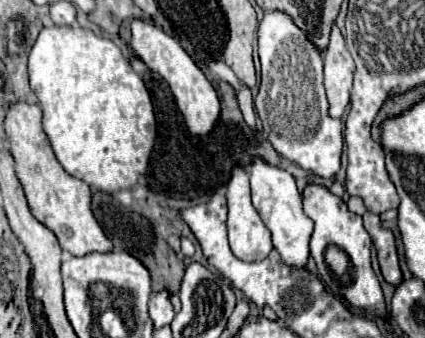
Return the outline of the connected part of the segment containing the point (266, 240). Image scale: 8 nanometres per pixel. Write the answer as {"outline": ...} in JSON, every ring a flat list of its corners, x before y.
{"outline":[[235,166,231,180,227,182,227,202,229,202,229,220,227,220,227,228,229,228,229,244,233,254,239,260,245,262,259,262,263,258,269,256,269,252,273,250,271,246,271,232,267,230,267,226,263,226,263,220,259,218,257,210,251,204,251,192,249,192,249,176,241,166]]}

